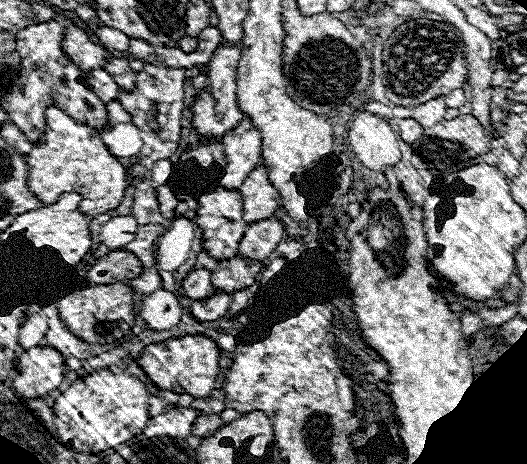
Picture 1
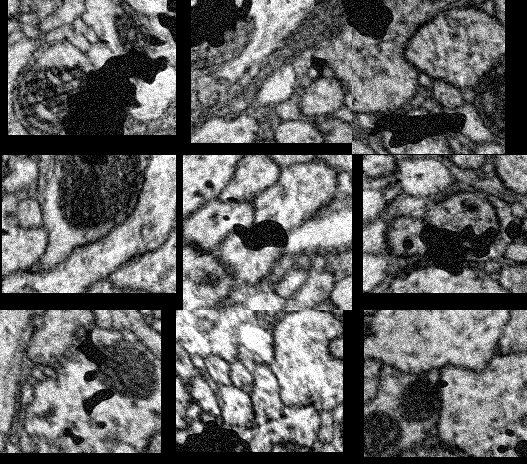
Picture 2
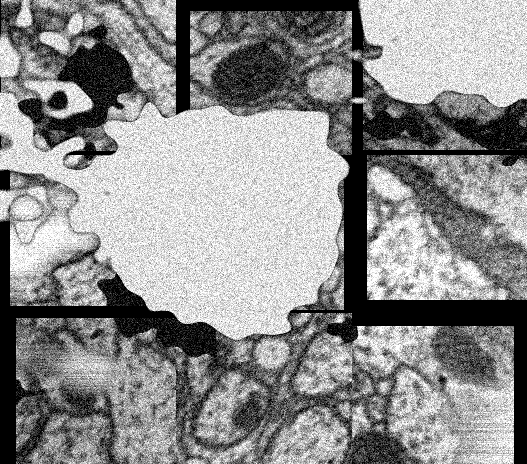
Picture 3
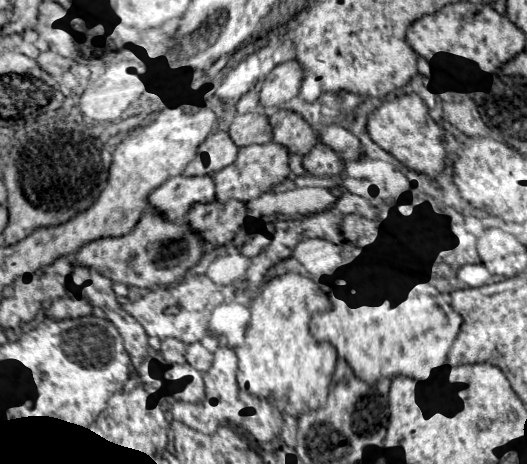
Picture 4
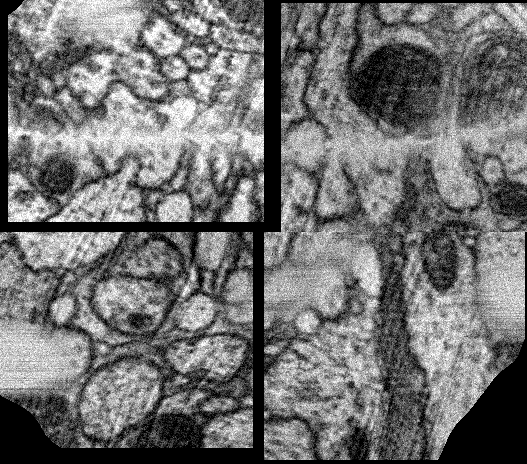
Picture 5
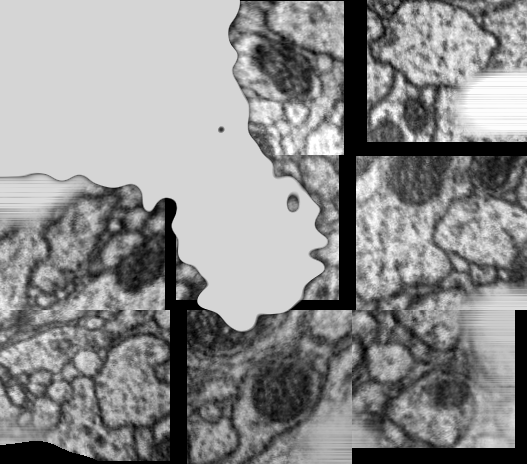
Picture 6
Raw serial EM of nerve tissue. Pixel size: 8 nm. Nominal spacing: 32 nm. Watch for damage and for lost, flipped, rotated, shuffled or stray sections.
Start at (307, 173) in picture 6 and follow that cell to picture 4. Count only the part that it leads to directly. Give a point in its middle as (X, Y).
(288, 129)

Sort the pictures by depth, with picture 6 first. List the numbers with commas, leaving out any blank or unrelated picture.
6, 3, 1, 5, 2, 4

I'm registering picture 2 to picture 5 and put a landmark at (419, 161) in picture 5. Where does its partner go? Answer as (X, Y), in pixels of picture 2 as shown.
(168, 123)

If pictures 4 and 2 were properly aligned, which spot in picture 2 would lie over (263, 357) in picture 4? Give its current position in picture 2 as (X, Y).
(295, 373)

